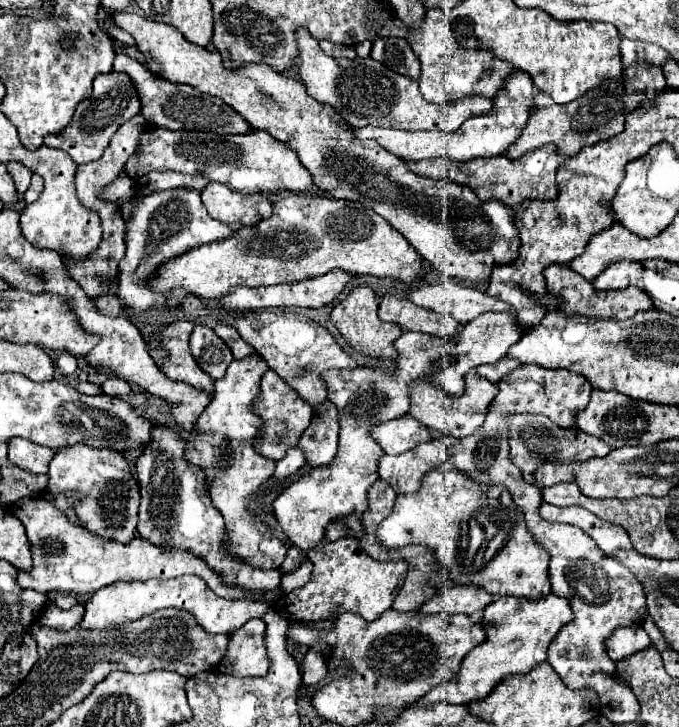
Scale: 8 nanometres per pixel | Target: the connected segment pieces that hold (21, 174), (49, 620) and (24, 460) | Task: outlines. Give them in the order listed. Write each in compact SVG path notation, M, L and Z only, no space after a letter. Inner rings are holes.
M8 162L8 164L6 164L6 168L8 168L8 174L12 176L12 180L14 180L14 184L16 184L18 194L24 194L24 192L26 192L26 188L30 186L32 172L30 172L26 166L18 164L18 162Z
M52 598L46 602L48 608L44 608L42 616L40 616L40 624L42 626L50 626L50 628L60 628L60 630L68 630L70 626L74 626L76 622L80 622L82 614L84 614L84 606L76 604L72 606L72 610L60 610L54 606Z
M12 438L8 442L8 460L32 474L47 474L52 456L54 450L38 446L24 438Z

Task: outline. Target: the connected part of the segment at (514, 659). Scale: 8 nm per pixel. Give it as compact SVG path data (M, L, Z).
M548 594L540 600L526 600L522 598L522 606L518 598L506 596L498 598L492 604L484 608L484 620L486 620L486 640L476 646L470 654L466 654L460 672L444 682L442 686L432 688L420 704L430 706L434 702L446 700L450 704L468 704L472 700L486 698L494 686L510 676L510 674L526 674L536 664L546 660L546 652L558 630L574 620L574 612L570 608L570 602L566 598L560 598L556 594Z

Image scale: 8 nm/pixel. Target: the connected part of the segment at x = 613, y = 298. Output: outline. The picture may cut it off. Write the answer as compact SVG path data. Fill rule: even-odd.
M568 264L548 266L544 270L544 276L546 276L548 292L564 298L564 306L562 306L564 314L582 314L582 316L594 316L594 318L604 318L604 320L608 318L626 320L626 318L632 318L636 312L648 312L654 308L654 304L650 302L650 296L644 290L636 286L626 286L620 290L594 290L594 284L582 278L578 272L574 272Z

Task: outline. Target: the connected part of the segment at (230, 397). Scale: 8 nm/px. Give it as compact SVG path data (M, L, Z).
M252 354L250 358L234 360L228 366L226 376L216 380L214 384L212 402L206 406L206 410L200 414L196 422L198 434L192 440L188 440L186 460L190 464L200 466L206 472L212 504L222 512L224 520L230 520L230 524L238 524L238 520L244 520L244 524L248 524L248 530L260 530L260 542L256 546L246 544L242 558L248 564L268 570L268 568L280 568L288 550L274 534L270 540L268 526L262 524L260 520L254 520L254 516L246 510L250 496L260 490L260 486L272 476L276 466L274 460L264 458L252 446L254 438L262 430L262 420L250 410L250 404L260 392L260 378L266 370L268 366L258 354Z

